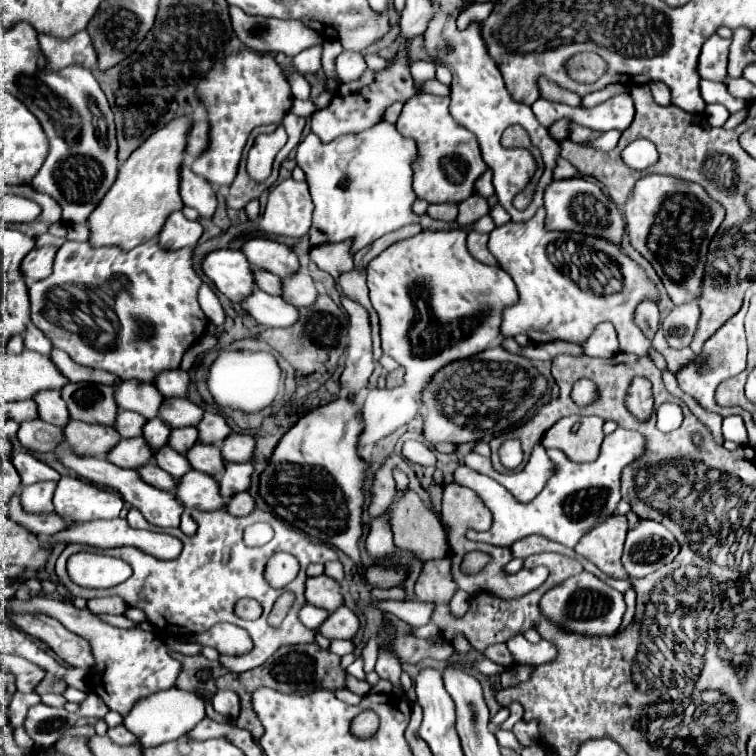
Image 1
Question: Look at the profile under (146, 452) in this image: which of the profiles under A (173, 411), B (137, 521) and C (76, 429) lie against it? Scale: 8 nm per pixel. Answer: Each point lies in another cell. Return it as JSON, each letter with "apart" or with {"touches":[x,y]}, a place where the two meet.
{"A":"apart","B":"apart","C":{"touches":[113,447]}}

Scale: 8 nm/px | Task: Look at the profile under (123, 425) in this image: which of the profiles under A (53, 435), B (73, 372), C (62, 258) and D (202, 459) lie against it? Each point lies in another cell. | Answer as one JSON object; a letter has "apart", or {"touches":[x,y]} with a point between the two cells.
{"A":"apart","B":"apart","C":{"touches":[134,412]},"D":"apart"}

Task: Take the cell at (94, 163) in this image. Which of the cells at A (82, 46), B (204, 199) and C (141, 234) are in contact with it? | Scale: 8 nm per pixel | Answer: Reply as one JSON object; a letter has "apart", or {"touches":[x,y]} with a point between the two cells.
{"A":{"touches":[63,68]},"B":"apart","C":{"touches":[104,194]}}

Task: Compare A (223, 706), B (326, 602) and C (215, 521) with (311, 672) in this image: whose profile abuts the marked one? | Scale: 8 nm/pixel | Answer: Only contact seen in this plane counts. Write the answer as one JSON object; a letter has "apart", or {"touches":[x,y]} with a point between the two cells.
{"A":{"touches":[237,696]},"B":"apart","C":{"touches":[265,661]}}

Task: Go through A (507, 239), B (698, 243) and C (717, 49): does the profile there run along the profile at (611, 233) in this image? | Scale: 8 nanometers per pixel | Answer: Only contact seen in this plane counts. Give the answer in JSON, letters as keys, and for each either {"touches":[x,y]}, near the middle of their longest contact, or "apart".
{"A":{"touches":[545,225]},"B":{"touches":[624,220]},"C":"apart"}

